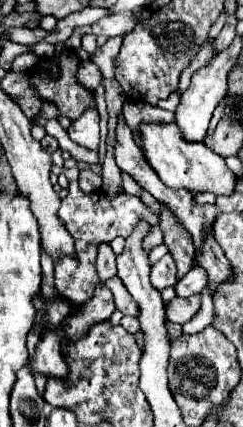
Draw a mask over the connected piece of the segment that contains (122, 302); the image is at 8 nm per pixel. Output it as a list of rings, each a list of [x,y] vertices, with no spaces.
[[[113,276],[113,278],[105,280],[105,286],[113,292],[117,310],[121,310],[123,314],[129,314],[129,316],[137,316],[139,314],[139,308],[135,304],[135,300],[129,296],[127,288],[123,286],[123,282],[119,282],[119,276]]]

